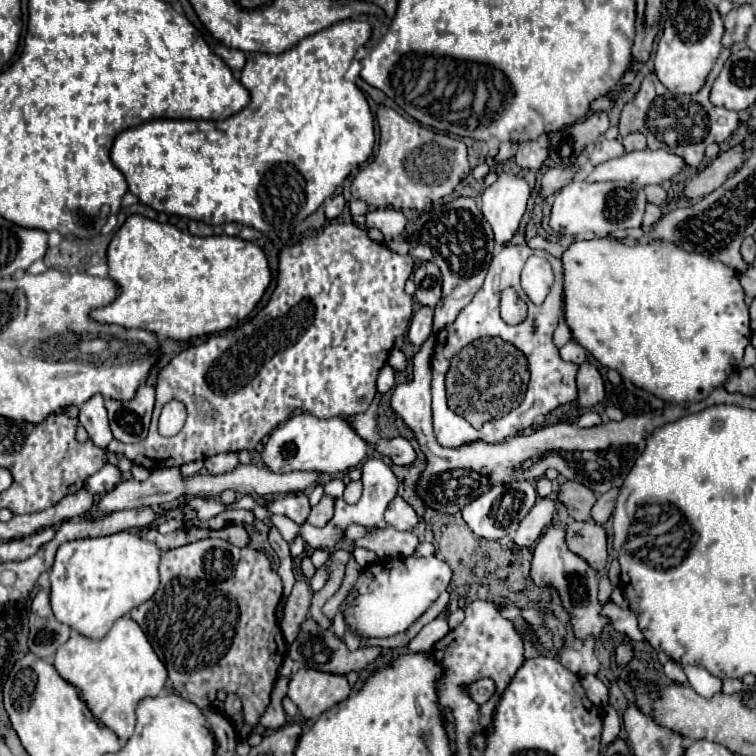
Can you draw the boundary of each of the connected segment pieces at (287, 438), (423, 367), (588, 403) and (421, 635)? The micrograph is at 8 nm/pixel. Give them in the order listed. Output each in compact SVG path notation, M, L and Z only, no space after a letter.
M295 415L287 423L279 425L265 443L261 459L273 473L291 471L319 471L319 473L341 473L357 467L367 455L367 443L353 431L343 417L317 419L311 415Z
M435 335L421 347L415 355L413 363L413 381L409 385L397 385L393 389L391 407L405 421L405 425L417 437L421 451L425 453L425 469L417 479L417 495L425 501L425 507L443 511L453 515L461 511L465 505L487 493L493 485L511 483L511 481L537 481L545 475L545 471L557 469L565 479L579 481L585 487L593 489L597 495L609 491L611 487L621 487L635 461L645 449L647 437L655 427L661 427L667 421L683 417L687 413L685 405L669 405L663 411L663 421L653 419L653 415L629 415L623 421L607 421L591 429L573 427L569 423L557 423L549 427L541 427L531 435L515 435L497 443L487 443L483 439L463 443L461 447L449 449L437 443L431 429L431 353L433 353Z
M583 363L579 367L577 387L579 387L579 405L585 409L601 403L605 397L605 385L603 385L601 373L591 363Z
M437 617L437 619L433 619L431 623L427 623L427 625L417 633L415 639L409 641L407 649L409 649L411 653L417 653L417 651L427 653L427 651L433 649L433 645L435 645L439 639L443 639L447 633L449 633L447 619L445 619L445 617Z

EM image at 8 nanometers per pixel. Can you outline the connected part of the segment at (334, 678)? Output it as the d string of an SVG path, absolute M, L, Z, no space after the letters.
M299 669L291 675L287 697L299 707L305 719L317 719L351 693L345 675L317 669Z

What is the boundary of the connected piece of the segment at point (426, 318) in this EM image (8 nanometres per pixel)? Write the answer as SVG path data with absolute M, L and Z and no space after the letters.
M421 307L413 319L411 319L411 327L409 327L409 341L413 345L423 345L427 341L427 337L431 335L431 321L433 321L433 309L431 307Z

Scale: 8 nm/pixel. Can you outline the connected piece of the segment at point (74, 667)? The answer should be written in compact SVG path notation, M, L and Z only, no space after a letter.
M119 617L111 631L99 641L73 633L69 641L57 649L53 665L65 681L81 689L81 697L85 697L93 715L113 729L121 741L127 741L133 735L137 703L143 697L159 695L167 681L165 665L159 661L145 633L131 617Z

